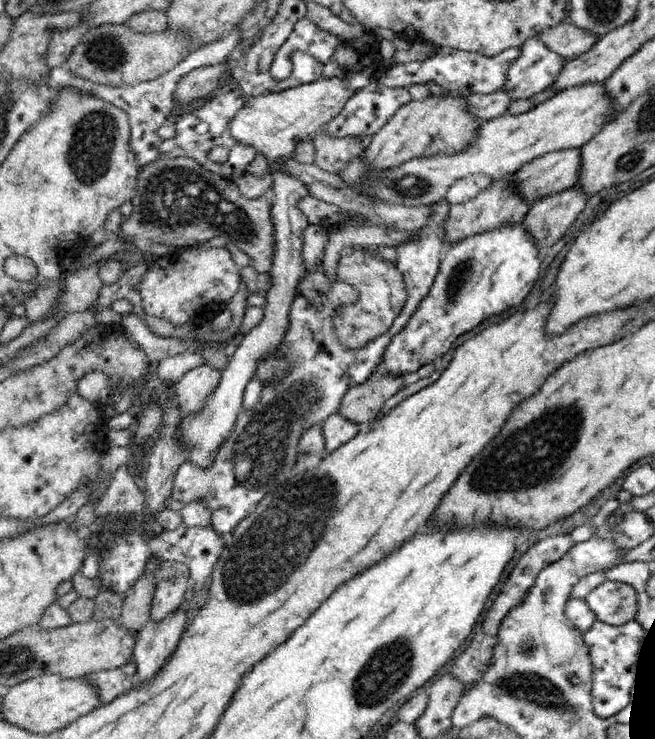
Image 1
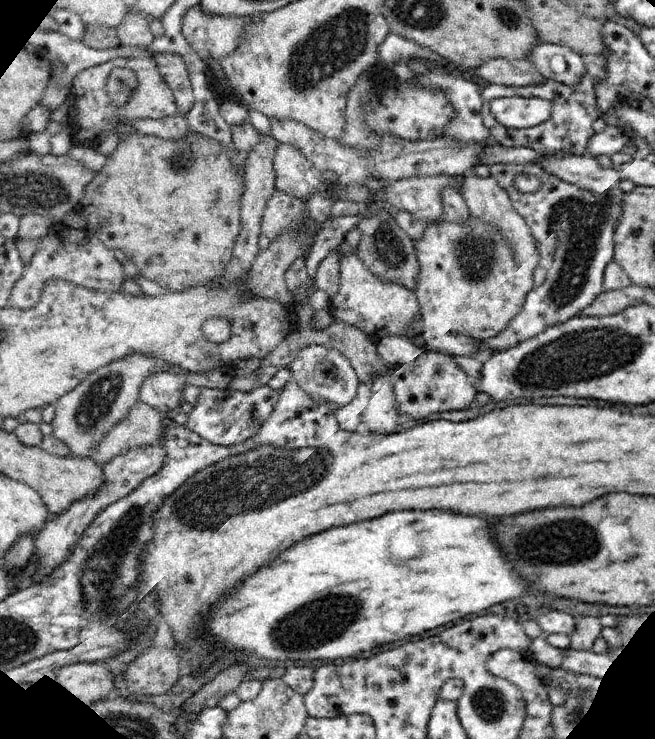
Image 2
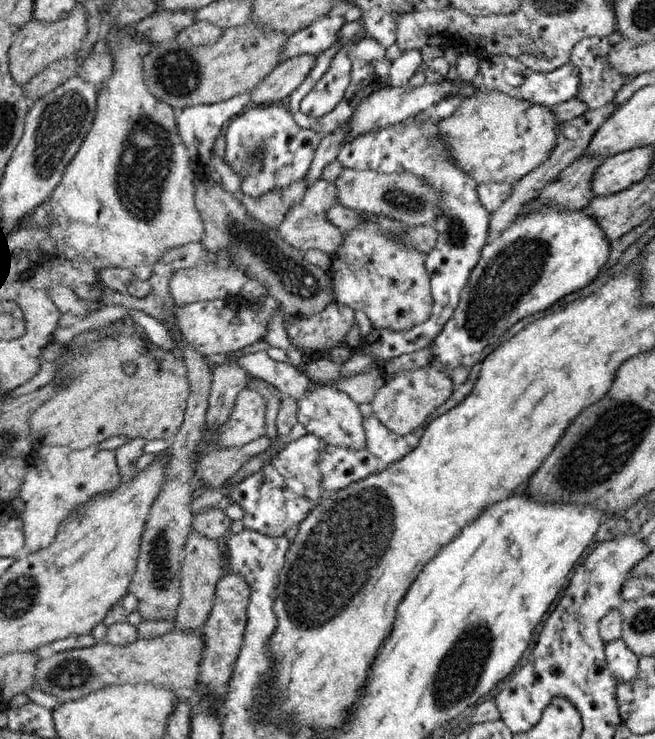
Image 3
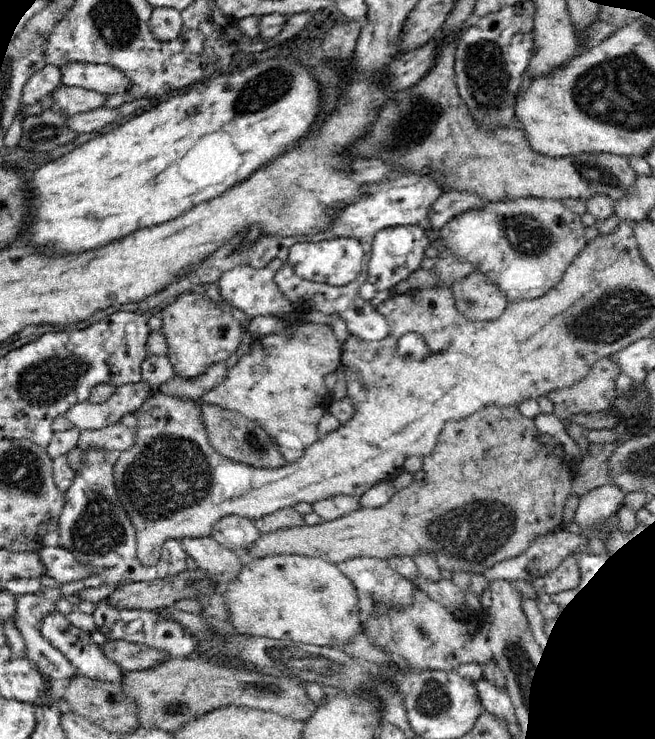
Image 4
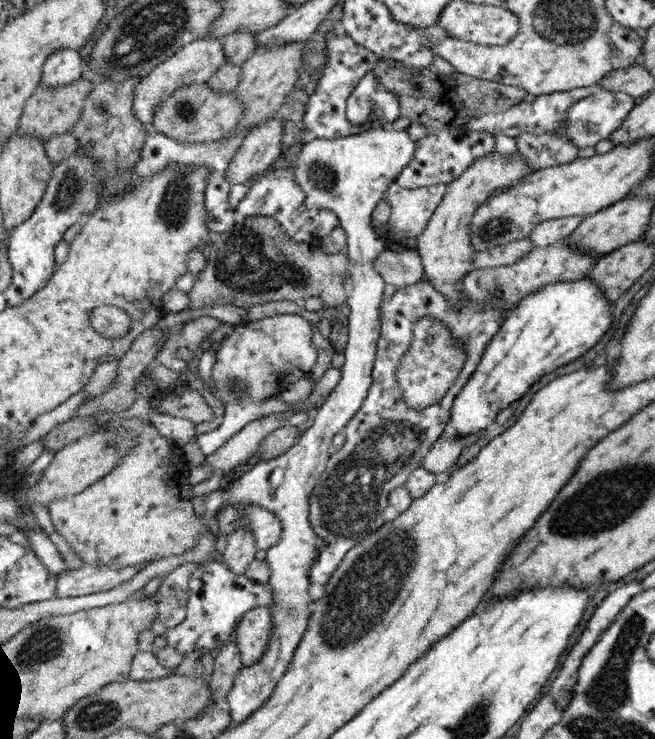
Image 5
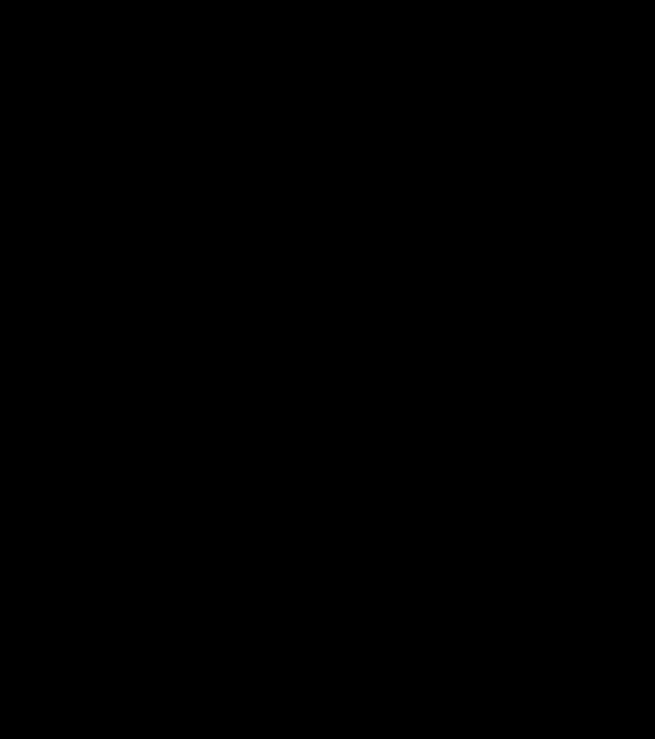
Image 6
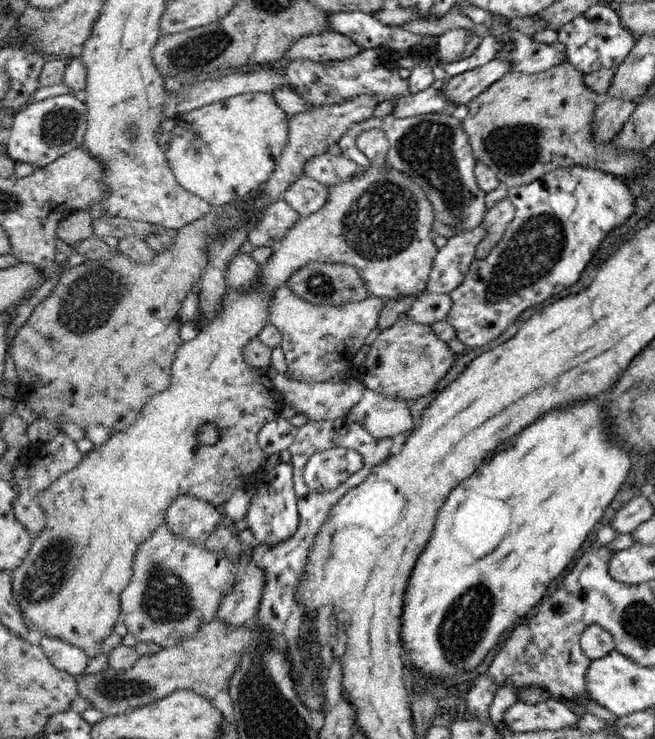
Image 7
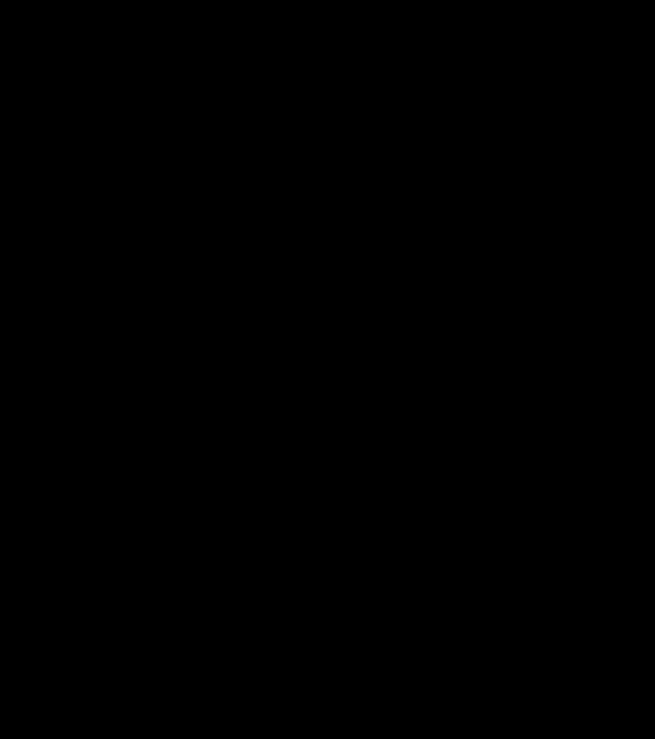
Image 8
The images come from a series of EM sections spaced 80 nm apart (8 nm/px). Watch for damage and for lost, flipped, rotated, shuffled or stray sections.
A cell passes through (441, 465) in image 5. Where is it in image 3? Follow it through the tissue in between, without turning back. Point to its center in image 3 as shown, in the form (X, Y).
(408, 400)

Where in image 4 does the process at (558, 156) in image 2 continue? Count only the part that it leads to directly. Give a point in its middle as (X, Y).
(6, 564)

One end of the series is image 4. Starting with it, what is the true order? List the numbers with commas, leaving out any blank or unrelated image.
4, 7, 2, 3, 1, 5

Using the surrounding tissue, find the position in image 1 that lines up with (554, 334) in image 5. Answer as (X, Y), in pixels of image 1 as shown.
(480, 295)

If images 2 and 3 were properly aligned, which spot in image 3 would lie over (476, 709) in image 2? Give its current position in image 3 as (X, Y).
(636, 634)

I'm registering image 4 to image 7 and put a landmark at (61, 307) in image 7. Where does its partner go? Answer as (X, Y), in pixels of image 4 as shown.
(510, 531)

